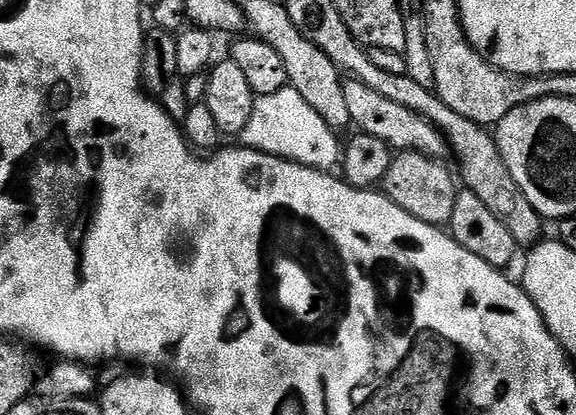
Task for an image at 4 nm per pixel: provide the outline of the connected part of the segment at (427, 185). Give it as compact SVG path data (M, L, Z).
M397 152L392 158L390 171L386 171L384 176L382 192L394 203L398 203L402 211L414 215L414 219L422 219L422 223L437 227L447 226L450 215L454 215L458 181L454 173L452 178L451 171L444 164L443 160L421 153Z

